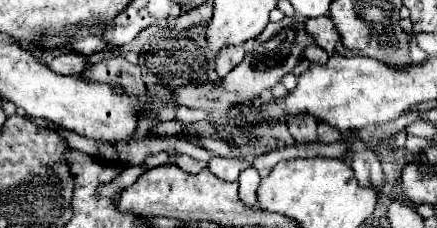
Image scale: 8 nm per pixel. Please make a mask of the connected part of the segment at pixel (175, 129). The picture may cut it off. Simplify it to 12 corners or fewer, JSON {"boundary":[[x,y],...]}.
{"boundary":[[178,120],[158,122],[150,134],[178,136],[184,126]]}

